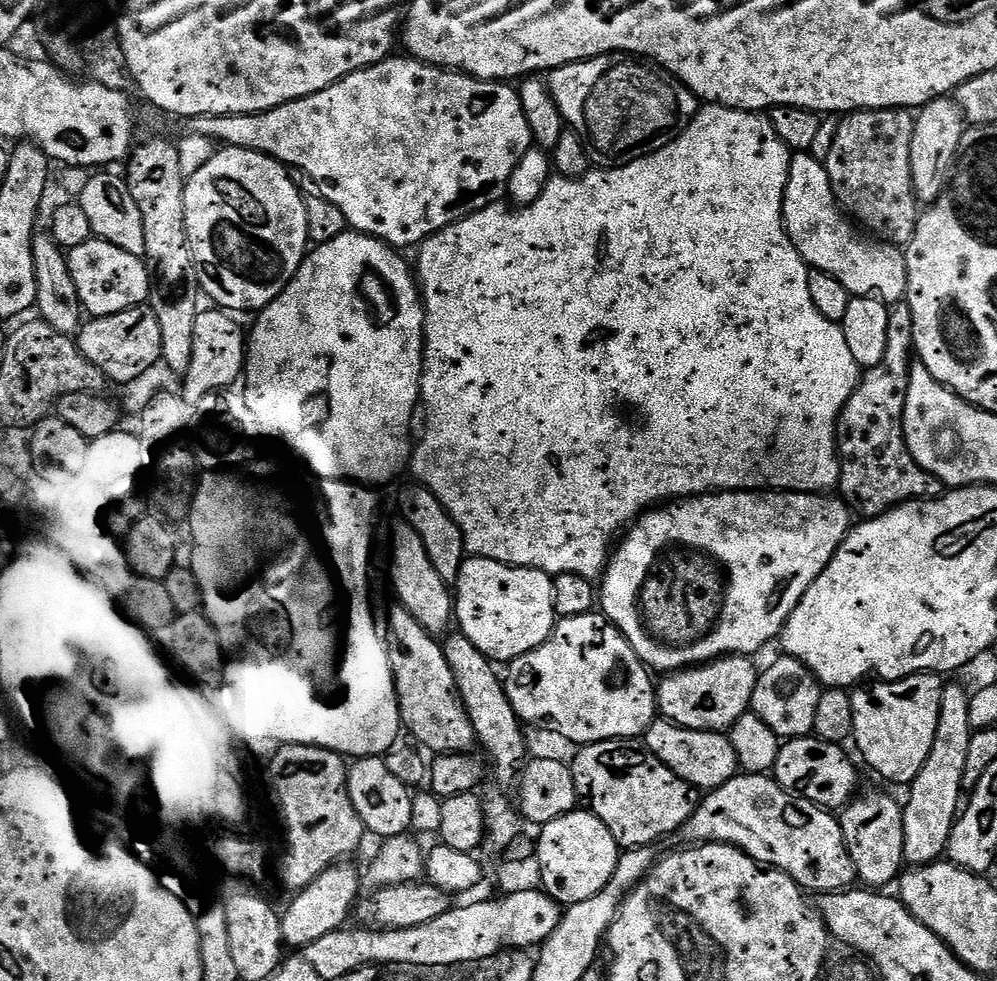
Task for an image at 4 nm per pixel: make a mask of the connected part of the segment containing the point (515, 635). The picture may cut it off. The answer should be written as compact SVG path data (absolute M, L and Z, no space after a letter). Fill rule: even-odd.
M469 555L460 567L454 584L454 616L459 631L493 662L511 662L522 654L542 646L556 631L558 617L554 606L554 579L537 568L515 568L512 564L494 562L490 558Z

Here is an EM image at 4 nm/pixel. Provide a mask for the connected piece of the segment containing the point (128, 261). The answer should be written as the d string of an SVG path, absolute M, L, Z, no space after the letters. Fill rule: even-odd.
M93 238L71 249L67 258L68 269L80 295L80 303L89 317L118 314L122 310L138 308L149 303L152 277L147 263L141 257L126 254L124 248Z

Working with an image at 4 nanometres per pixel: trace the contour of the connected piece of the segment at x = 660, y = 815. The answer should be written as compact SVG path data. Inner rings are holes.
M603 740L597 744L585 744L579 749L576 761L570 767L574 774L576 795L614 834L616 843L624 848L647 848L663 836L679 833L681 826L695 811L698 796L691 784L686 783L674 770L670 770L643 742L631 740Z

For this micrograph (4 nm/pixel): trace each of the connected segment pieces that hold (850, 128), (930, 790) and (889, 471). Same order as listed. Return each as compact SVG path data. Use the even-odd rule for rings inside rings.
M902 108L849 112L840 120L826 163L836 203L841 209L869 233L897 246L906 246L911 242L916 223L920 221L921 209L918 207L910 170L910 142L914 138L915 125L913 113Z
M945 683L942 694L942 706L938 714L938 734L934 734L934 746L930 746L930 758L926 766L914 778L907 789L908 801L903 801L904 810L904 847L905 865L915 866L939 861L947 853L948 843L956 818L962 808L962 796L965 791L964 771L966 754L970 751L970 738L973 726L970 722L969 689L960 684Z
M906 302L889 307L888 313L890 334L886 334L886 354L878 366L861 375L859 386L836 423L836 446L840 450L838 492L844 503L864 518L881 516L909 500L935 498L942 492L940 480L918 466L904 437L908 369L914 363L914 318Z

